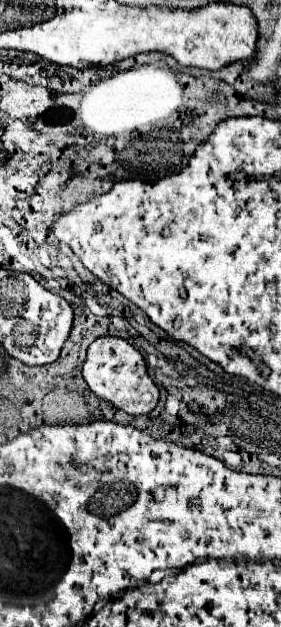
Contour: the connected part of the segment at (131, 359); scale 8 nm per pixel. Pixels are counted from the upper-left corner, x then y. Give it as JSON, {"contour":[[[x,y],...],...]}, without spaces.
{"contour":[[[115,336],[97,338],[87,350],[87,360],[83,364],[83,378],[91,388],[91,392],[95,392],[99,398],[111,402],[115,408],[125,410],[127,414],[133,416],[151,412],[159,402],[159,388],[149,378],[143,356],[123,338]]]}

